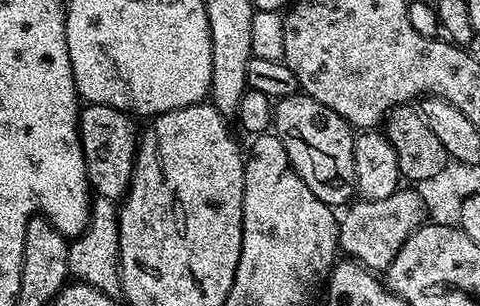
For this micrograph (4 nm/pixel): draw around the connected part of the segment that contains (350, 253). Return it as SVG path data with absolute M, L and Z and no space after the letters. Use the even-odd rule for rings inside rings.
M399 189L392 197L384 197L381 201L359 198L345 208L338 221L338 250L343 256L375 272L385 272L392 265L396 253L400 253L400 245L408 241L408 237L424 222L424 208L419 192L414 189Z

